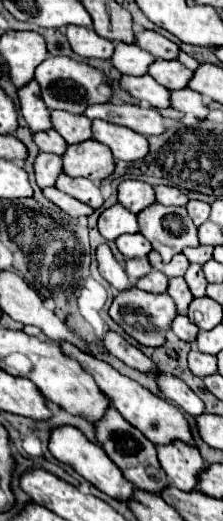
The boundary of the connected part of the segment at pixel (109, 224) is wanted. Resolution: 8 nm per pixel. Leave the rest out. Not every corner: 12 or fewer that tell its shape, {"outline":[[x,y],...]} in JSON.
{"outline":[[120,203],[98,219],[104,239],[138,233],[136,215]]}

